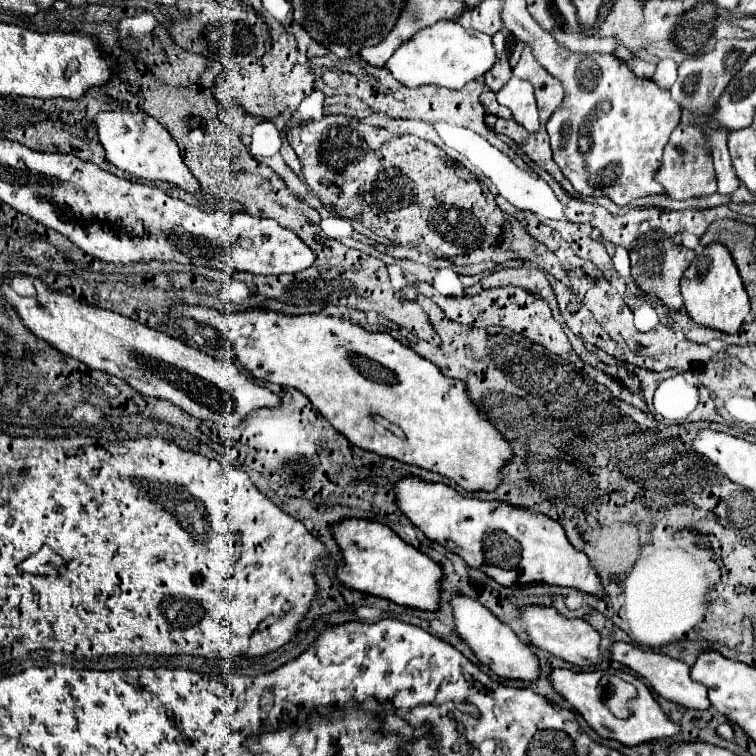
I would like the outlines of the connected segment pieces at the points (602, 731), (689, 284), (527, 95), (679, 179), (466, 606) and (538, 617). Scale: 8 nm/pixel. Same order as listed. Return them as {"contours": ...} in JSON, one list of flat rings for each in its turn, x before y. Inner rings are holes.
{"contours":[[[554,669,550,675,550,681,554,685,554,689,570,703,574,705,584,719,588,721,588,725,604,739,616,739,626,747,636,747,642,743,650,743,650,741,660,741,660,739,668,739,674,737,676,733,680,733,680,725,670,721,668,715,660,709,660,705,656,703,656,699,652,697,650,689,636,679,632,673,624,673,624,671,616,671,616,669,606,669,606,671,568,671,568,669],[604,675,618,675,620,679,624,679,626,683,632,683,638,689,638,697,632,701,632,715,628,719,618,719,612,715,612,711,606,707,598,687,600,687,600,679]],[[718,243,704,247,702,253,698,253,696,259,690,263,690,267,684,271,682,297,684,297,684,309,694,323,718,329,722,333,736,333,744,323,746,315,750,313,748,293,736,271,734,259]],[[512,77,498,93,498,103,508,107,512,111,512,119,518,121,528,131,536,131,540,127,534,89,528,81]],[[680,123,664,149,662,167,656,173,656,179,664,185,672,199,690,199,690,197,706,197,716,193,716,171,712,165,712,157,702,149,702,135,692,125]],[[454,597,454,621,458,635,470,645,480,663,490,667,502,679,520,679,520,681,536,681,540,677,540,659,524,643,508,625,504,625,496,615,492,615,482,603,470,597]],[[530,605,530,607,522,609,522,623,524,623,524,627,530,635,530,643,534,647,550,651,552,655,556,655,576,667,592,667,592,665,600,665,604,661,604,655,600,651,600,633,592,625,588,625,584,619,566,619,554,607]]]}

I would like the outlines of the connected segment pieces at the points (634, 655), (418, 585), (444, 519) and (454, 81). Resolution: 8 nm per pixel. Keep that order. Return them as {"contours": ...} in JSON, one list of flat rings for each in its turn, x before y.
{"contours":[[[614,643,612,645,612,659,622,663,630,671,634,671,636,675,644,677,660,697,664,697,668,701,674,701,678,705,684,705,688,709,700,709,700,711,710,709,710,699,706,695,708,689,702,683,692,681,690,665,686,665,684,661,672,659,668,655,662,655,662,653,656,653,656,651,650,651,650,649,642,649,634,643]],[[346,519,334,525,334,537,342,547,342,557,346,563,336,575,346,587,374,597,384,597,396,605,412,609,440,609,440,583,444,575,442,567,422,551,404,543,390,527,364,519]],[[402,479,396,483,396,503,402,513,430,539,450,547,470,567,482,569,504,587,546,583,574,587,594,597,604,597,602,581,590,559,572,547,560,523,508,507,498,501,480,501,460,495,455,488,422,479]],[[438,21,432,27,412,35,408,43,402,43,384,67,394,75,396,81,406,87,438,85,446,89,460,89,468,81,488,73,494,61,496,53,488,35,472,27,464,27,458,21]]]}

